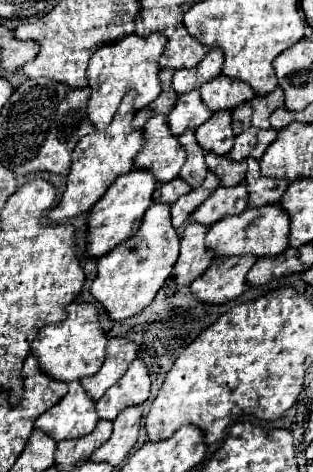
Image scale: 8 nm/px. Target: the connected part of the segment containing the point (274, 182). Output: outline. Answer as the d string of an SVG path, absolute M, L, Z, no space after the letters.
M247 159L249 171L245 183L249 183L249 203L247 207L263 207L263 205L277 205L281 195L287 189L285 179L267 179L259 173L259 163L255 159Z

